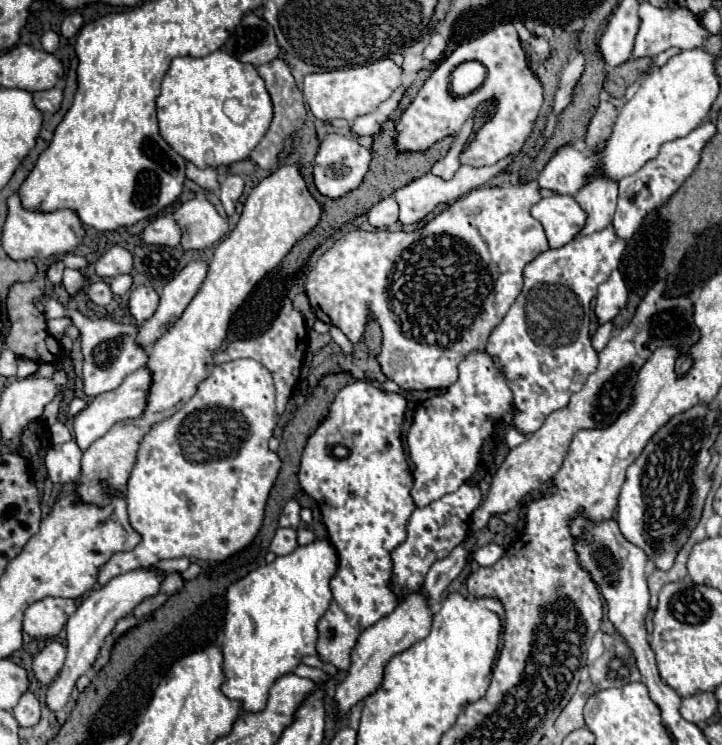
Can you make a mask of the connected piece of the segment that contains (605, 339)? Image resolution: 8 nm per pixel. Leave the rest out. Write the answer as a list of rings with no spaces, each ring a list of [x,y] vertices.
[[[607,322],[597,328],[591,339],[592,345],[597,352],[600,352],[609,342],[612,329],[613,324],[611,322]]]

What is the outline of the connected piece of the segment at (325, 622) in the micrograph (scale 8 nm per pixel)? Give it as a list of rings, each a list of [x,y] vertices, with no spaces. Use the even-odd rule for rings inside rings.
[[[354,380],[340,388],[334,396],[328,416],[318,424],[314,434],[302,452],[302,462],[298,470],[298,480],[302,490],[312,496],[322,512],[324,524],[328,528],[330,544],[338,554],[338,568],[330,580],[332,602],[326,614],[318,622],[318,656],[322,662],[330,662],[338,670],[348,670],[350,652],[356,646],[360,632],[376,624],[380,618],[388,616],[400,602],[400,596],[390,590],[392,584],[392,550],[406,540],[406,524],[416,504],[410,496],[414,484],[406,454],[402,448],[402,422],[406,412],[406,398],[396,392],[384,392],[378,386]],[[342,444],[348,448],[348,458],[332,456],[332,448]]]

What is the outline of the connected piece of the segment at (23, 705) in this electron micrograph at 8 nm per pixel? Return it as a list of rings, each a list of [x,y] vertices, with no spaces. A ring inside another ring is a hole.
[[[26,692],[20,698],[18,706],[12,710],[12,714],[20,726],[30,728],[30,726],[38,724],[38,720],[40,720],[40,702],[36,700],[36,696],[32,692]]]

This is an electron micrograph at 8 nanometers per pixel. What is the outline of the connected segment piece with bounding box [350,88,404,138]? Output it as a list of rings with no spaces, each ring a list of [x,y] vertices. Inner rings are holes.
[[[398,88],[398,90],[392,94],[390,100],[382,102],[382,104],[376,108],[376,112],[370,112],[370,114],[366,114],[366,116],[356,118],[356,120],[350,124],[352,136],[362,138],[362,136],[374,136],[376,132],[380,132],[384,120],[388,120],[388,116],[392,114],[392,110],[398,106],[402,94],[404,94],[404,88]]]

